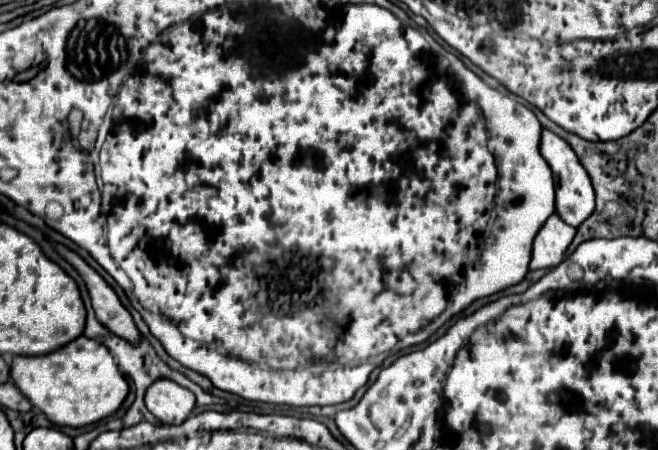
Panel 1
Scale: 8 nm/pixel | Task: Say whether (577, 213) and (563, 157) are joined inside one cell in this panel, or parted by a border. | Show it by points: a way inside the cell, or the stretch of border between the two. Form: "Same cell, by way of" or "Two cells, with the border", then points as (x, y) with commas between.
Same cell, by way of (578, 206), (568, 195)

